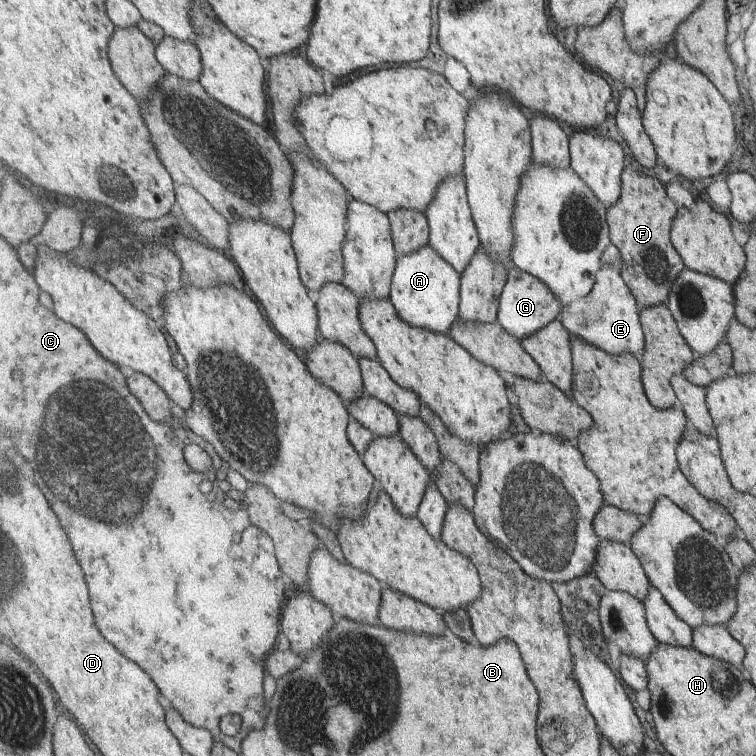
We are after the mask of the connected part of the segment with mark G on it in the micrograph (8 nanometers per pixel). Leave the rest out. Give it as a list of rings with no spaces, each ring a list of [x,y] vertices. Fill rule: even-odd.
[[[514,265],[508,273],[508,281],[504,288],[500,307],[498,310],[498,321],[513,336],[519,340],[526,339],[535,331],[541,331],[549,323],[560,318],[564,310],[562,300],[545,284],[540,278],[525,272],[522,268]]]

